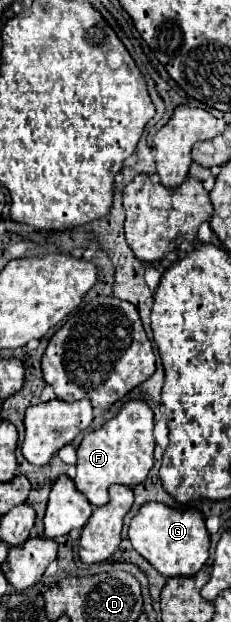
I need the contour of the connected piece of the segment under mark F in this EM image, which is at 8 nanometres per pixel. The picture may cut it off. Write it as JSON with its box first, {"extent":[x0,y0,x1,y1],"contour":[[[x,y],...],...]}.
{"extent":[73,400,153,506],"contour":[[[143,400],[127,402],[115,418],[103,424],[99,430],[91,430],[83,436],[77,448],[77,474],[73,478],[75,488],[85,494],[91,506],[105,506],[109,500],[107,488],[111,484],[123,484],[135,488],[141,484],[153,468],[153,410]]]}

